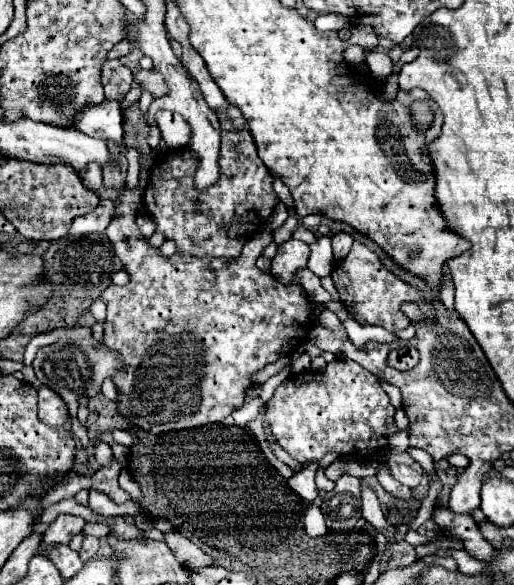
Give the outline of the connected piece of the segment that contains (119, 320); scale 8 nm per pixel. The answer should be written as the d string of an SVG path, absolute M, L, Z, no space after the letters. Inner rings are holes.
M88 164L88 168L84 168L80 172L82 184L86 188L90 188L90 184L94 184L94 190L100 198L110 198L116 202L116 218L110 222L110 226L106 228L106 234L110 238L110 242L114 244L114 250L118 254L118 258L124 262L124 270L130 274L130 282L126 286L108 286L102 292L102 300L106 304L106 322L104 322L104 344L120 354L120 360L124 364L124 368L120 368L120 372L114 374L114 386L118 390L118 412L136 428L142 428L148 434L166 434L166 432L176 432L176 430L188 430L188 428L198 428L198 426L206 426L206 424L214 424L214 422L222 422L226 416L230 416L236 408L242 406L244 402L244 392L252 386L252 374L260 368L264 368L266 364L274 364L278 358L282 356L292 356L294 350L298 350L302 344L306 344L310 330L314 328L314 306L310 302L310 298L304 294L304 290L300 286L284 286L280 282L276 282L268 272L262 272L256 266L256 260L267 247L265 236L257 233L246 241L243 250L238 258L196 258L190 254L174 254L170 258L164 258L160 254L160 248L152 248L148 244L148 238L144 238L136 226L136 212L142 204L142 196L144 190L142 188L128 188L126 184L122 188L104 188L102 184L102 168L98 164Z

